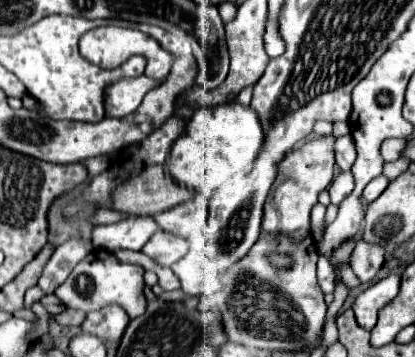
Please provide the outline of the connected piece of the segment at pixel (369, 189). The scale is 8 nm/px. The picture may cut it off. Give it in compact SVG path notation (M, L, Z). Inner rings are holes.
M376 176L374 180L370 180L368 184L366 184L366 188L364 188L364 198L368 200L368 202L374 202L386 188L388 188L388 178L386 176Z

